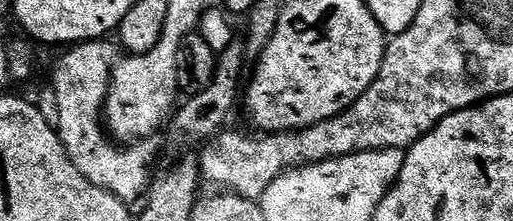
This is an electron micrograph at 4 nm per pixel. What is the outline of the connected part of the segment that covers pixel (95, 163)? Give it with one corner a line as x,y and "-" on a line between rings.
110,39
83,41
67,48
54,65
54,109
58,112
56,128
76,171
92,183
104,187
112,195
127,203
134,203
147,192
152,181
150,168
158,153
157,140
143,139
119,147
104,128
106,96
110,90
110,75
120,53

